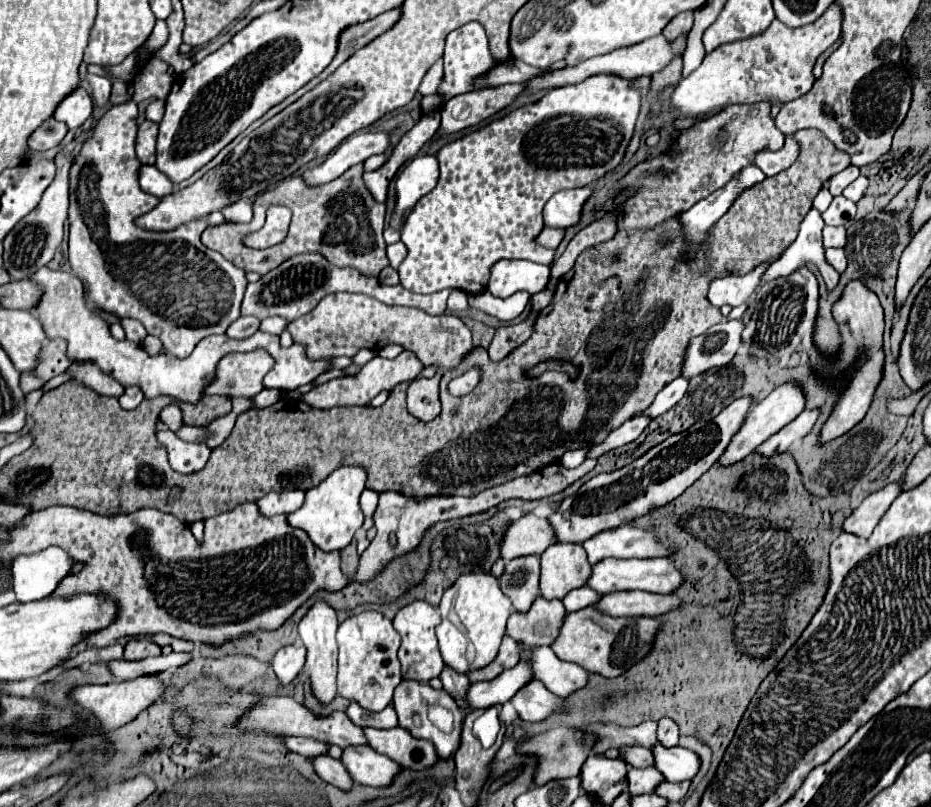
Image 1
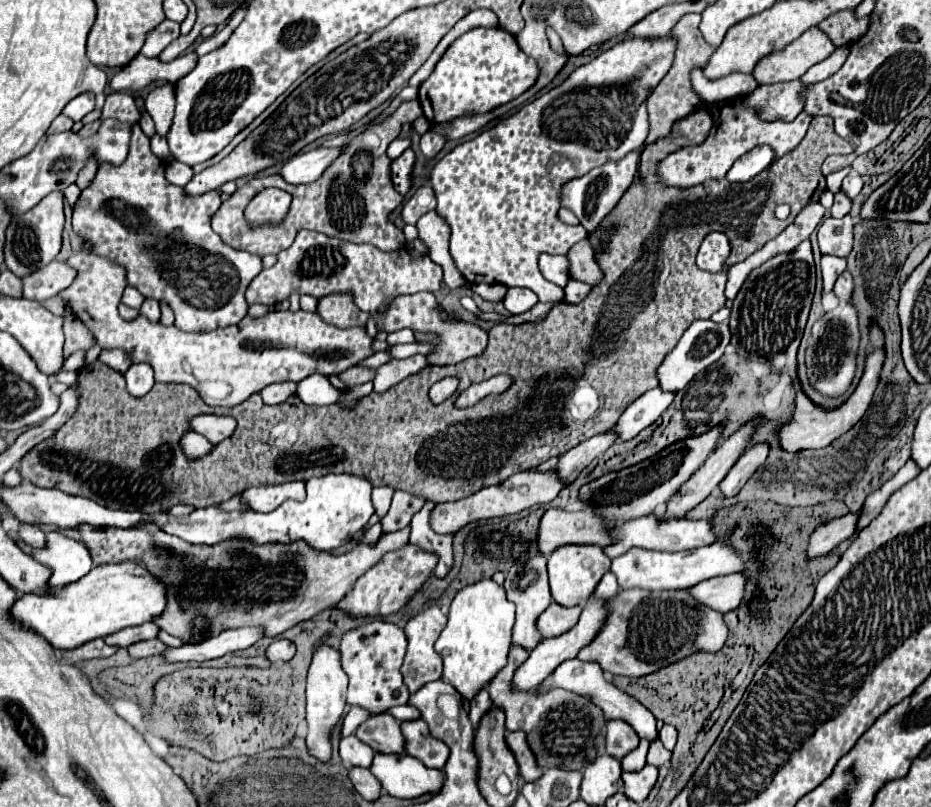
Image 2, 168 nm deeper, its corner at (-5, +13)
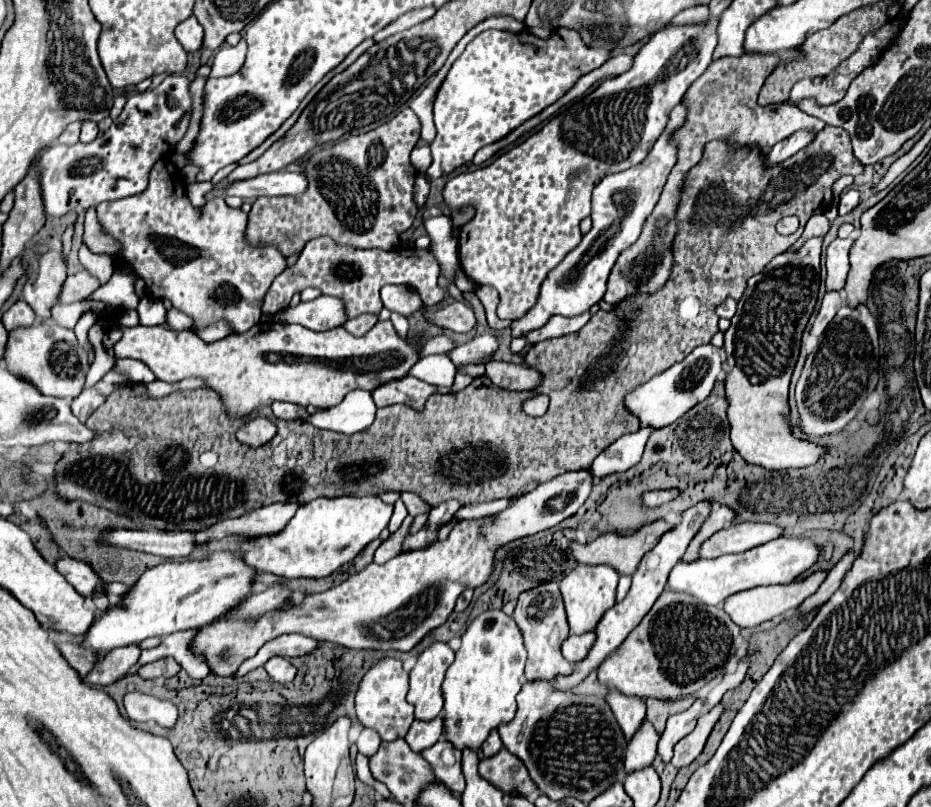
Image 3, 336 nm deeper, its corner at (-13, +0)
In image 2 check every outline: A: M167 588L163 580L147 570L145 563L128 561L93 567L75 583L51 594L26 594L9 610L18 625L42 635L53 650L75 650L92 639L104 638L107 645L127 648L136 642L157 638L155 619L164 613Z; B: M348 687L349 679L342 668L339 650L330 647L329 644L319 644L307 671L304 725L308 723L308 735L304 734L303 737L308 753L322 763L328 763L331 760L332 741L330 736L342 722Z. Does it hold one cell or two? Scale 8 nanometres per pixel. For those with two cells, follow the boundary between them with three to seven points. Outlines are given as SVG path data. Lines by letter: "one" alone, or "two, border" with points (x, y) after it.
A: two, border (154, 622), (133, 624), (117, 630), (104, 638)
B: one

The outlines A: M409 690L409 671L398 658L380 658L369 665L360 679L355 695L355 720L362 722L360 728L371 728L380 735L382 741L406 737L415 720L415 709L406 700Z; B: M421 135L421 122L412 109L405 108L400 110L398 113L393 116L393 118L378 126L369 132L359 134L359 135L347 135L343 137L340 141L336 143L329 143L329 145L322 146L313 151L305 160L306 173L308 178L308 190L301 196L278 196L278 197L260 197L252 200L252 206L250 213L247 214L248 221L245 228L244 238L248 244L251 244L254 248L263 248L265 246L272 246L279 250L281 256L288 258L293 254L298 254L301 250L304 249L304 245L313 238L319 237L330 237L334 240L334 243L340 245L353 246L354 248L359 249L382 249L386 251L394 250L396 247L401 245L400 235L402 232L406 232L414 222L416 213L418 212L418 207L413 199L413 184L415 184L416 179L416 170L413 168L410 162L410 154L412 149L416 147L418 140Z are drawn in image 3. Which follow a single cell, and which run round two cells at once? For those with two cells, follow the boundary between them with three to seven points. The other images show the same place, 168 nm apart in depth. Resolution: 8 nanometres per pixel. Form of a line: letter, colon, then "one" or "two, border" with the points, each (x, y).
A: one
B: one

